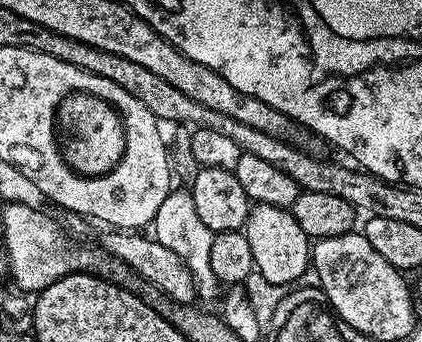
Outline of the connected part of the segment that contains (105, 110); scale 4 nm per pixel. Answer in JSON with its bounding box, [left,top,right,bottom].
[56,92,127,176]

